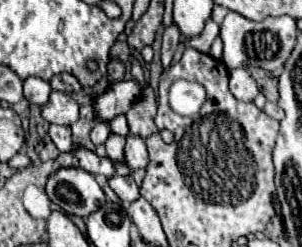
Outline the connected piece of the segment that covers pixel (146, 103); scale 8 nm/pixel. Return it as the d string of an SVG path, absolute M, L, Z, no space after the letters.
M147 88L141 100L135 102L135 106L131 106L131 110L127 112L129 134L135 134L139 138L147 138L149 134L153 134L157 130L153 124L155 114L157 114L157 98L153 90Z

